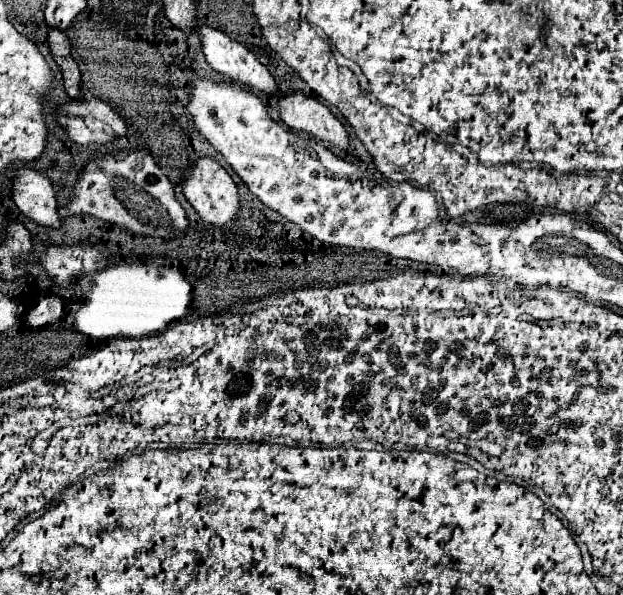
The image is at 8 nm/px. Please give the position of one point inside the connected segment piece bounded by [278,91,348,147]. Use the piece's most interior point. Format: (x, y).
(301, 113)

